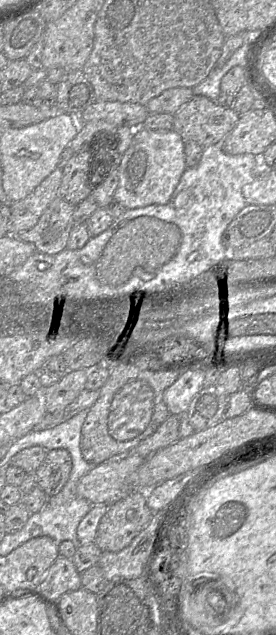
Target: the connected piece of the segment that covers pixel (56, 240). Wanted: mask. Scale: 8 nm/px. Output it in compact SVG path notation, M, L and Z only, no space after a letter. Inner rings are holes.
M57 197L52 201L30 230L16 237L32 243L37 252L55 256L67 248L70 232L74 227L74 205Z

